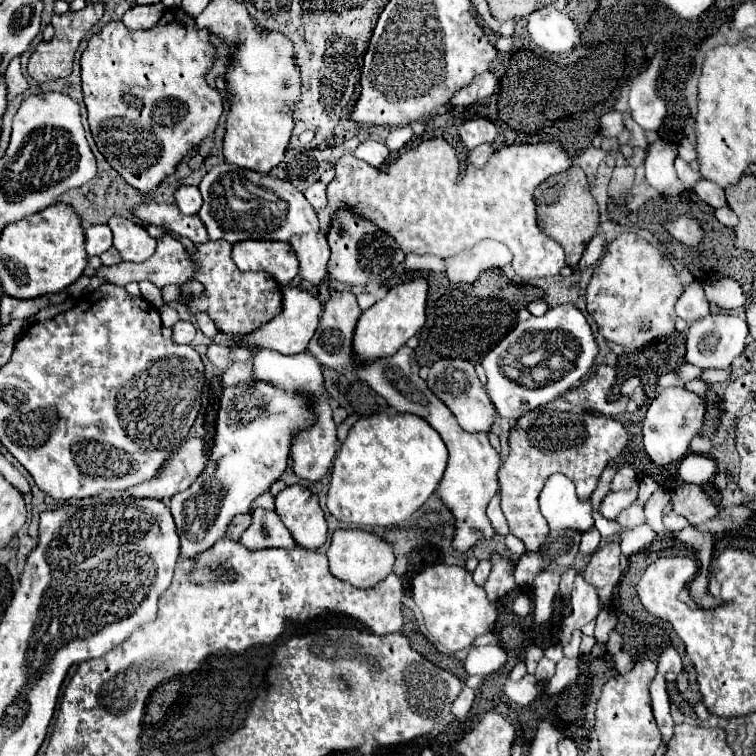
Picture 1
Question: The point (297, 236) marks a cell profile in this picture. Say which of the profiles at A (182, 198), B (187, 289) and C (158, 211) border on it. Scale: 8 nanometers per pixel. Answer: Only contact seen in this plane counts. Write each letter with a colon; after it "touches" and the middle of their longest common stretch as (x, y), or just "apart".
A: touches (201, 199)
B: apart
C: touches (203, 225)

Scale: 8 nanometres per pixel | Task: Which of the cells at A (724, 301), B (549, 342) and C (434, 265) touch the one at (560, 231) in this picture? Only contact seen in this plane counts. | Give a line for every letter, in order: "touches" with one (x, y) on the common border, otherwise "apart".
A: apart
B: apart
C: apart

